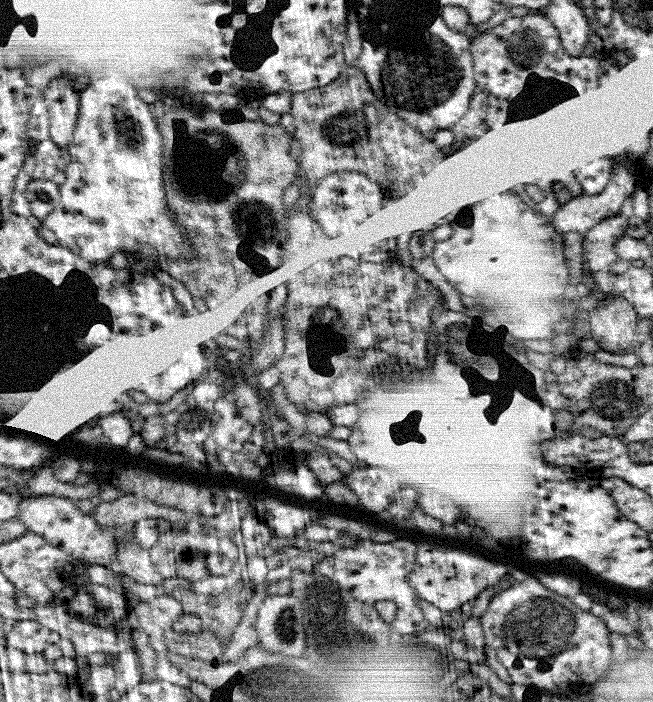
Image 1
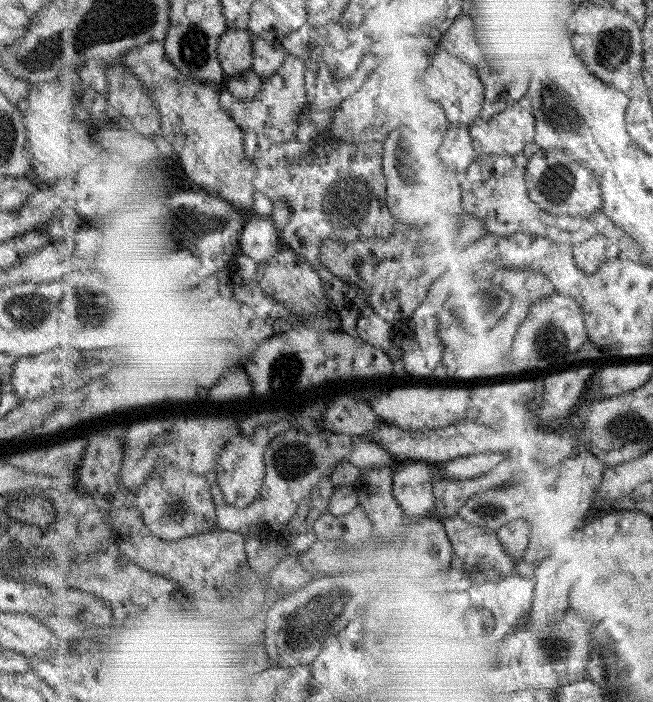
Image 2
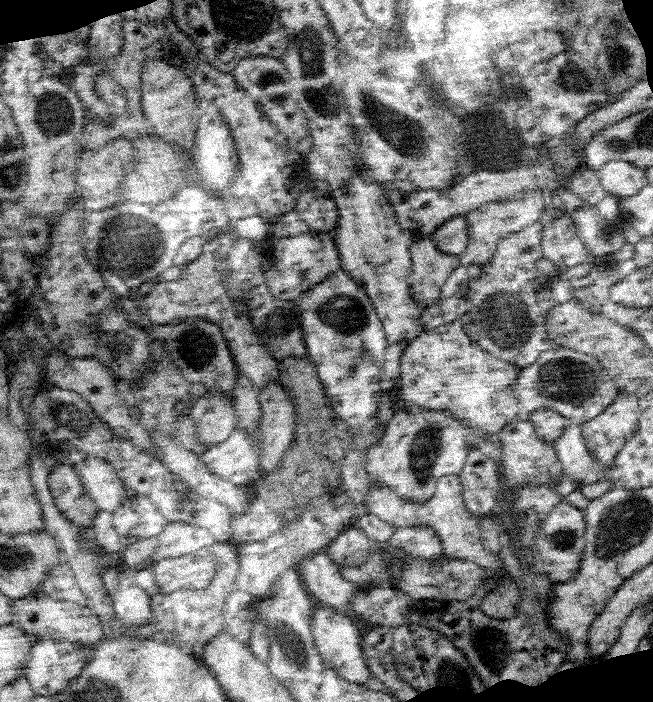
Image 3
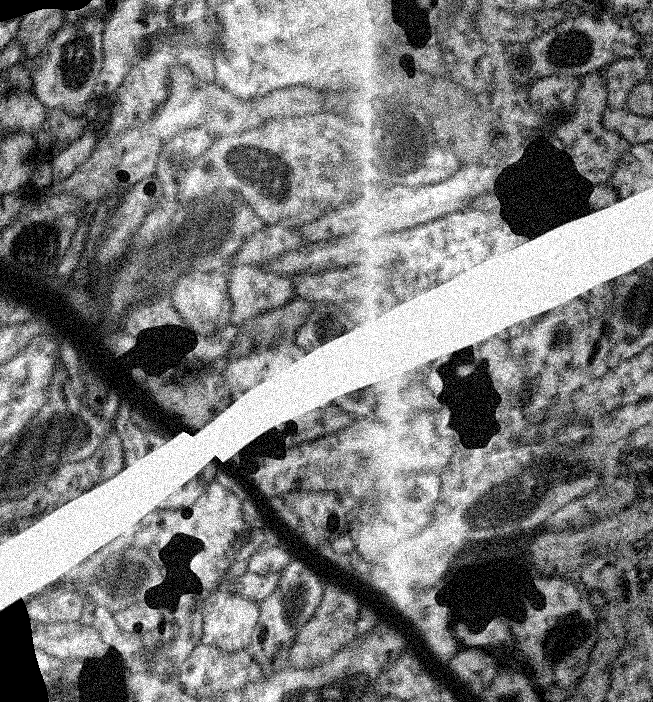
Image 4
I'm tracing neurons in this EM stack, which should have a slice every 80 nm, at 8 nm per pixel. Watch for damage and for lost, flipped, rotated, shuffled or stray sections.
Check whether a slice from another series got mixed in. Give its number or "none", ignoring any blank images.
1

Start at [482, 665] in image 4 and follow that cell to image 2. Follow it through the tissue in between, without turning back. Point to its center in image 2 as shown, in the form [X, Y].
[236, 49]

